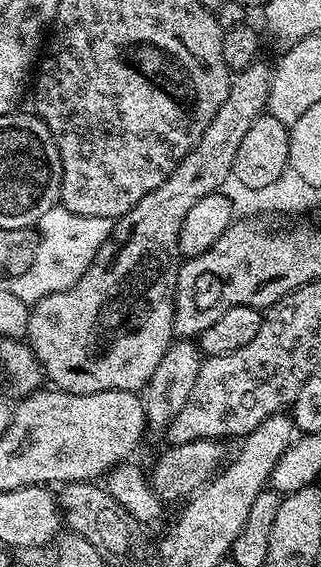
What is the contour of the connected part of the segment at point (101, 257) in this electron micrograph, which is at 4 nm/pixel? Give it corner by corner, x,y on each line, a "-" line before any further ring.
255,60
248,68
237,71
230,79
228,96
220,104
220,112
212,116
212,124
204,128
204,136
180,160
178,167
144,200
140,200
124,217
113,223
110,238
100,248
91,266
72,287
44,296
30,311
28,345
38,357
45,377
55,387
69,394
91,394
105,390
141,391
156,372
156,364
166,354
174,333
174,285
178,282
180,265
178,233
188,208
204,196
221,191
224,180
234,173
236,152
248,128
266,110
270,91
271,63

